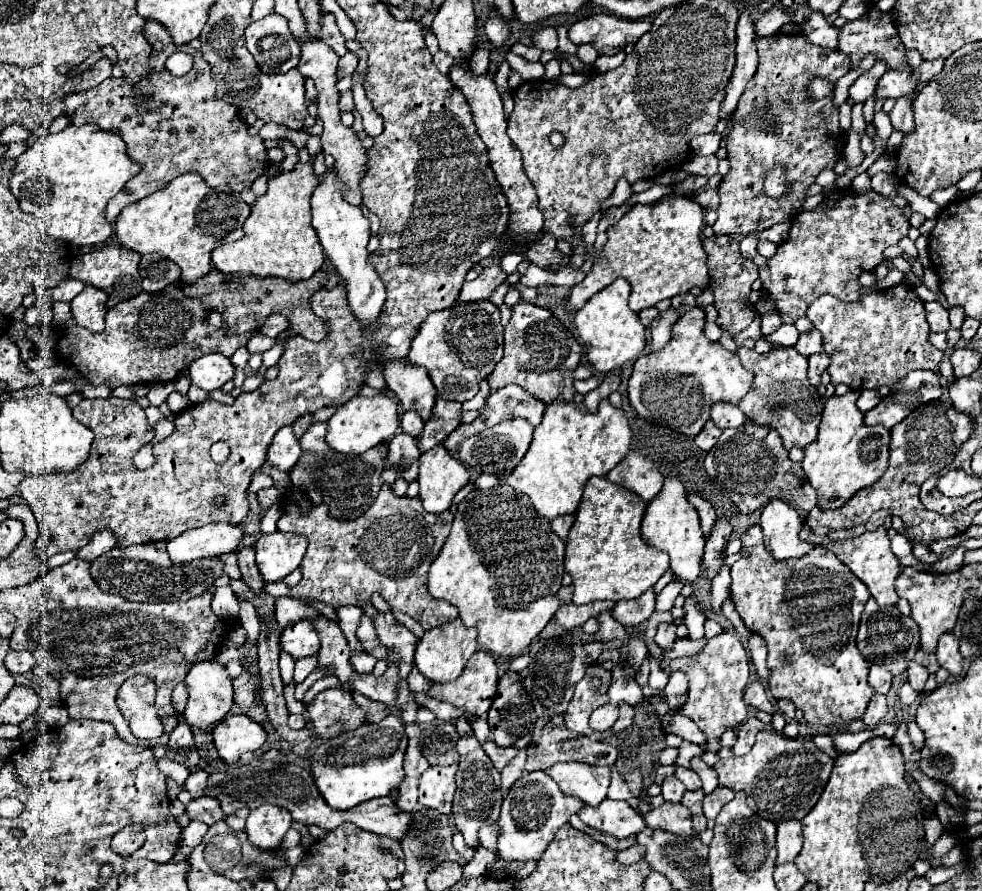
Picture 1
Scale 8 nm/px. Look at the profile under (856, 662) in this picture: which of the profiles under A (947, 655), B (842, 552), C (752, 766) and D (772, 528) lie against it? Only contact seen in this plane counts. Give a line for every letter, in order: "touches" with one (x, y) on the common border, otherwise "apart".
A: apart
B: touches (846, 566)
C: apart
D: touches (772, 555)

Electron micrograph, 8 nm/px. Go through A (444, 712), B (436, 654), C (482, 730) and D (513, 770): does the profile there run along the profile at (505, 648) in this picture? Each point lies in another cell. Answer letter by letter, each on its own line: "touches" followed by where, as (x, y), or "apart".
A: apart
B: touches (471, 627)
C: apart
D: apart

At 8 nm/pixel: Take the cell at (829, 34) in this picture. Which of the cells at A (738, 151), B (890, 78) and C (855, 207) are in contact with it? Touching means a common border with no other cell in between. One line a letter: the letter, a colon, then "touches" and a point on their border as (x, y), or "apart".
A: touches (816, 44)
B: apart
C: apart

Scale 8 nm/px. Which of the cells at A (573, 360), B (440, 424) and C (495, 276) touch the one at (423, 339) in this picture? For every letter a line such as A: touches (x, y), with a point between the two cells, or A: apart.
A: touches (502, 354)
B: touches (450, 400)
C: touches (472, 300)

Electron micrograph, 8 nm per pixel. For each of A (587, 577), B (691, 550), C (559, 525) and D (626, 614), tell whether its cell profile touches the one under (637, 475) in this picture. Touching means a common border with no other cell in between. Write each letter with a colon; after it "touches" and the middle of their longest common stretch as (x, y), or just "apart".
A: touches (626, 488)
B: touches (660, 490)
C: apart
D: apart

